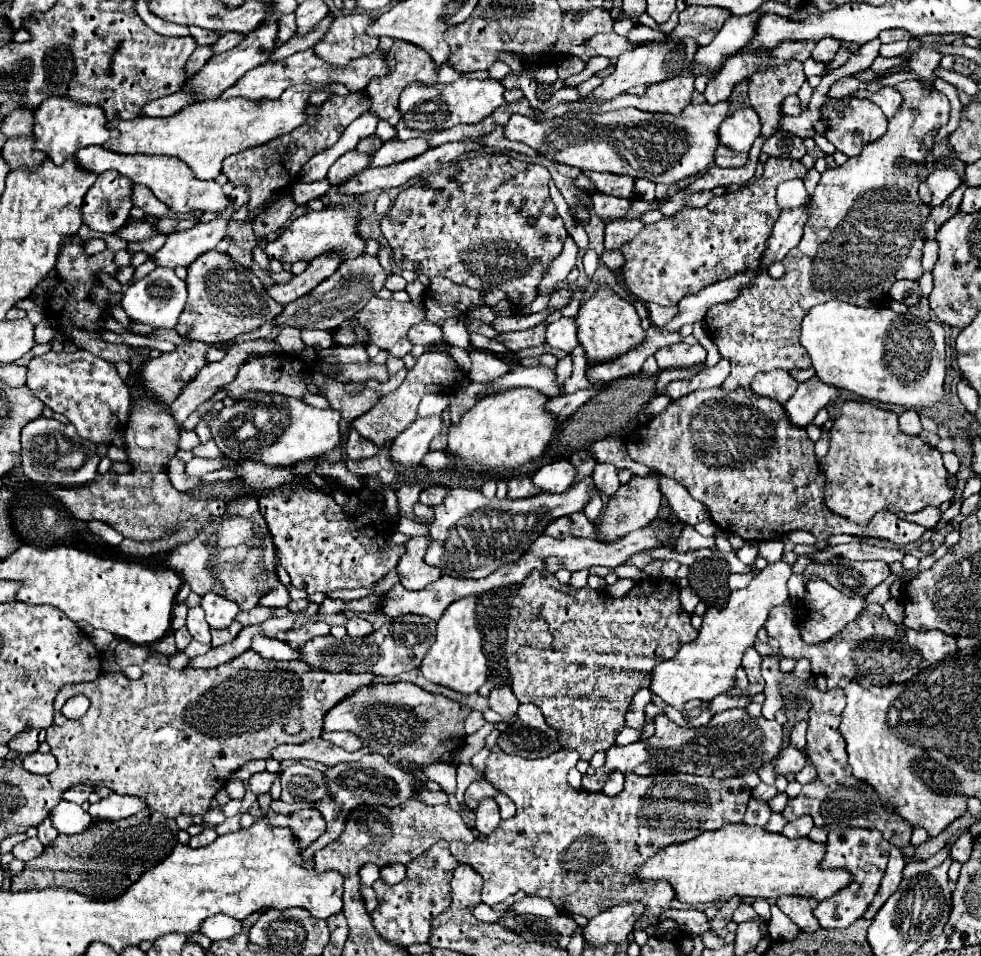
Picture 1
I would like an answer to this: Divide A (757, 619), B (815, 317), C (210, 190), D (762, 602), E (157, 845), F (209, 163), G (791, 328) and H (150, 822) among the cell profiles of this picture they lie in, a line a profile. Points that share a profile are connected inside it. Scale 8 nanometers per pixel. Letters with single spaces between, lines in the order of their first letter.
A D
B
C
E H
F
G

